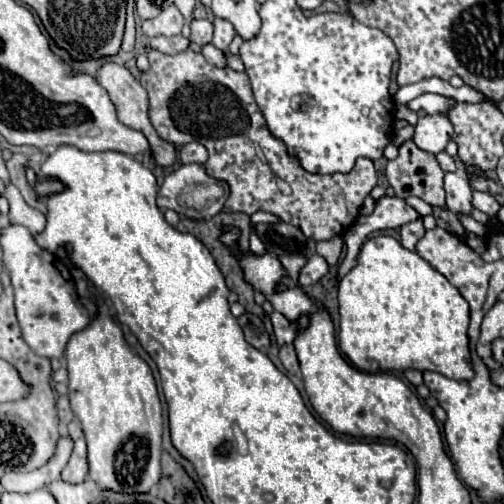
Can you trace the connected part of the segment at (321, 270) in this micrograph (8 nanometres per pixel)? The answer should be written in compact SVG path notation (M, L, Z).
M313 254L307 264L301 268L299 272L299 284L301 286L309 286L309 284L315 284L321 276L325 276L329 270L325 258L321 254Z

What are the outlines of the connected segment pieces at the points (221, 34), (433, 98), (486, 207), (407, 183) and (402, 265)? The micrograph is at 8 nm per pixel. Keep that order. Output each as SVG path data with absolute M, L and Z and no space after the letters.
M215 18L213 24L215 24L215 34L213 34L211 44L213 44L215 48L227 52L231 40L235 38L235 30L233 30L233 26L231 26L227 20L221 20L221 18Z
M421 94L409 104L409 108L413 112L423 108L427 114L437 114L437 112L447 112L453 104L455 102L451 98L445 98L445 96L439 96L439 94Z
M477 190L473 192L473 206L475 206L477 210L489 214L489 216L495 216L497 210L499 210L499 202L497 202L491 194L487 194L487 192L477 192Z
M413 140L399 148L399 156L387 164L387 180L399 198L417 196L431 206L445 206L445 188L437 158L419 150Z
M375 236L361 246L357 266L341 278L338 287L339 349L363 372L439 372L451 380L475 376L469 356L469 304L445 276L433 270L419 254L405 250L391 236Z

